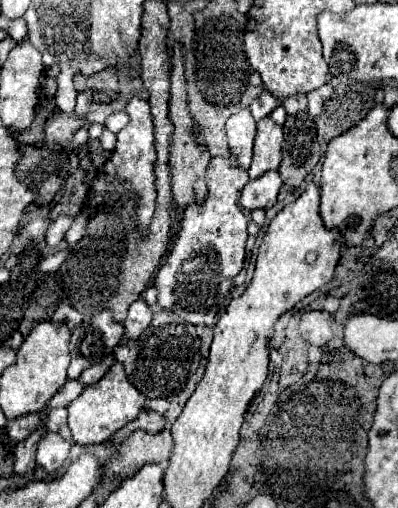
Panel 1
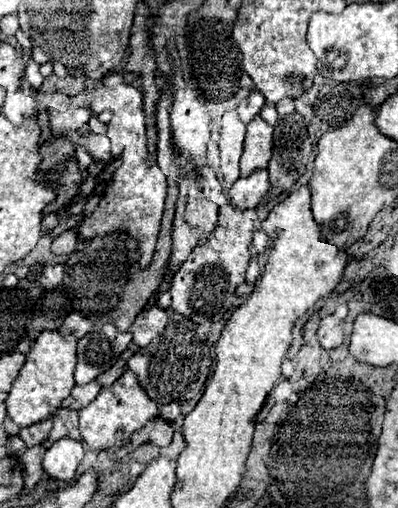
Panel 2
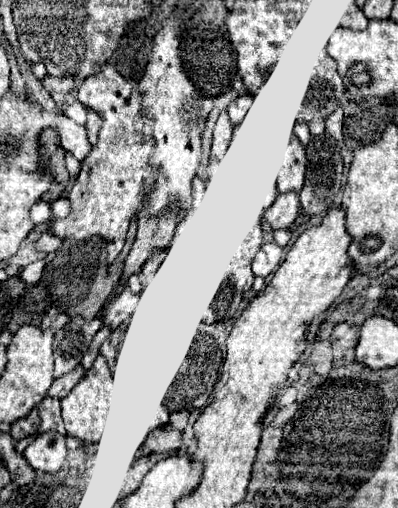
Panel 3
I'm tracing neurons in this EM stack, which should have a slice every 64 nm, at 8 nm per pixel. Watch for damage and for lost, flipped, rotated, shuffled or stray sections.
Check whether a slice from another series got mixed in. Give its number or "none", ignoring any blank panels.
none

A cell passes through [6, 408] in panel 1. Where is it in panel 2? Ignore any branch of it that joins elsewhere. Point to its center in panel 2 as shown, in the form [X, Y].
[46, 380]

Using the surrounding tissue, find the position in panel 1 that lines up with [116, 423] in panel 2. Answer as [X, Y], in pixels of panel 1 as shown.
[107, 419]

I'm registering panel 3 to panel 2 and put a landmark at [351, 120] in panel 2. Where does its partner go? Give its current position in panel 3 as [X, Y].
[382, 134]

